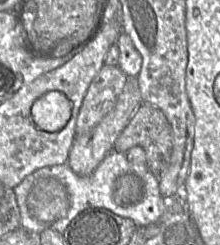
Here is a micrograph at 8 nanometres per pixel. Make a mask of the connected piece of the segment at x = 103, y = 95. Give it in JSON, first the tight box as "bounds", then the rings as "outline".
{"bounds":[76,65,127,136],"outline":[[[105,65],[91,81],[76,122],[76,136],[92,130],[113,109],[127,75],[118,65]]]}

